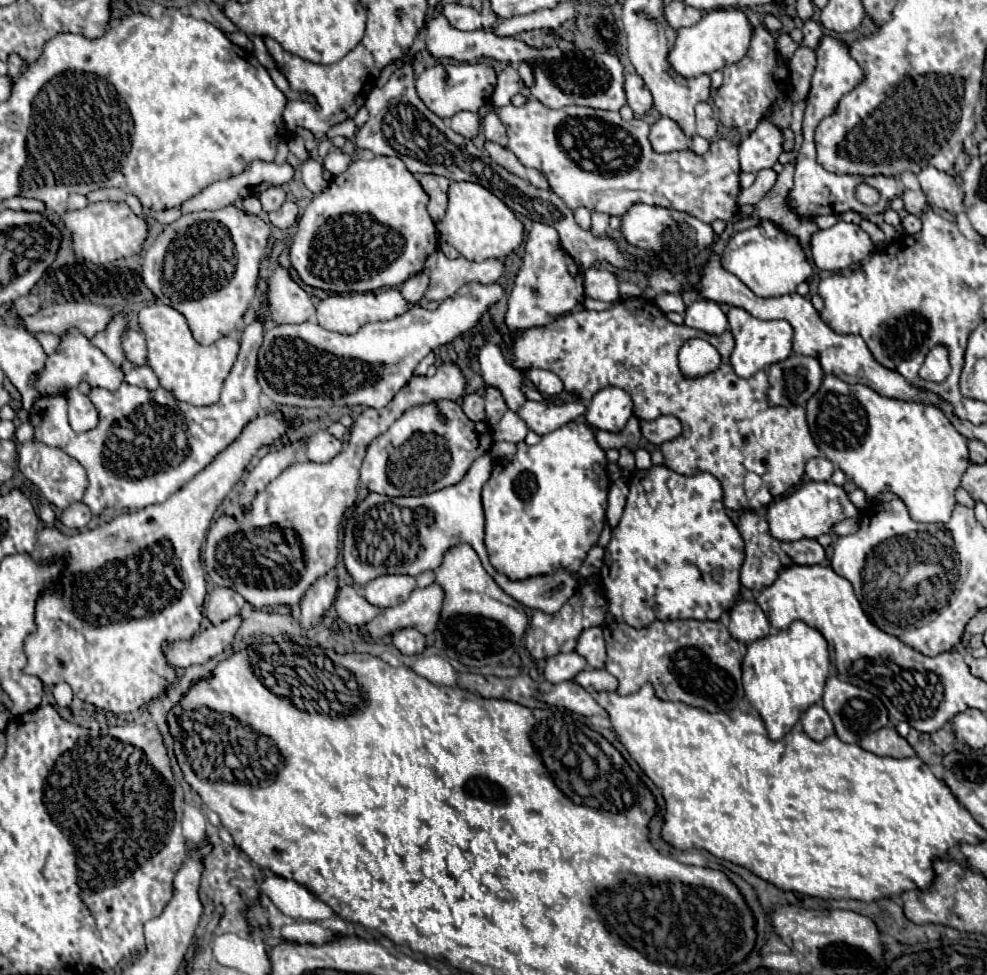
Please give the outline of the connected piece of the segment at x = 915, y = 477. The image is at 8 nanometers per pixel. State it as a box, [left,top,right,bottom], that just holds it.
[806,376,970,522]

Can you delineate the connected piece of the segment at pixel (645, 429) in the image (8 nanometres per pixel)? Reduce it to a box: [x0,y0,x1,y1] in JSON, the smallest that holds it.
[640,416,682,446]

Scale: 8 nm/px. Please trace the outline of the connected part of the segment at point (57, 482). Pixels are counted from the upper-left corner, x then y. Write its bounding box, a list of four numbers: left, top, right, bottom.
[18,442,88,510]

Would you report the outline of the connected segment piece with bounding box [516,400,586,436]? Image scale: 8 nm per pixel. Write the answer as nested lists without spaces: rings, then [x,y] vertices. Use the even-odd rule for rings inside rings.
[[[526,400],[526,404],[516,414],[526,422],[530,430],[542,436],[568,424],[570,420],[576,420],[580,414],[584,414],[584,410],[586,408],[580,402],[566,402],[562,406],[552,406],[552,404]]]

